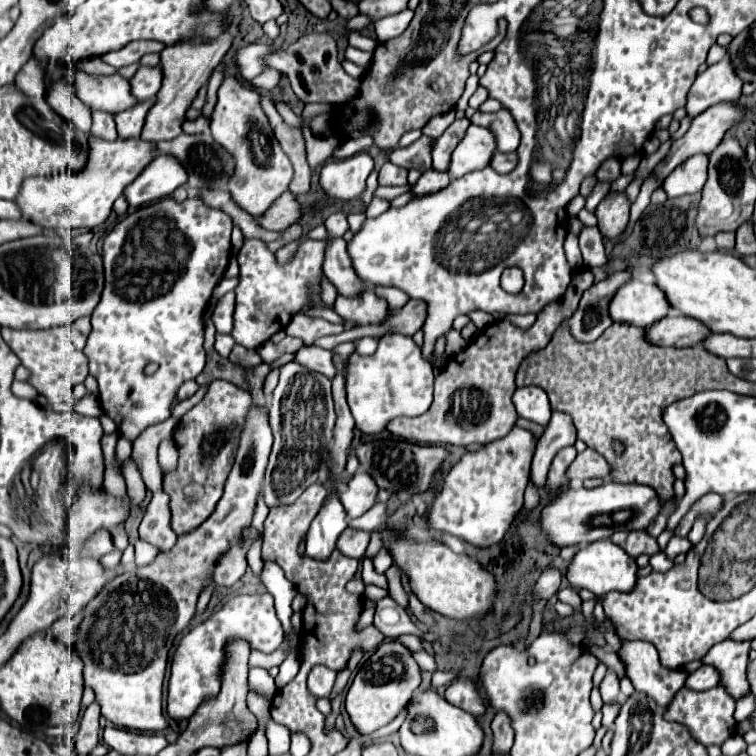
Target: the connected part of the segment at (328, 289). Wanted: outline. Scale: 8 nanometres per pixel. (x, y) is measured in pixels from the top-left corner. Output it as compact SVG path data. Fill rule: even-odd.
M324 276L324 278L322 278L322 296L321 296L321 299L326 304L326 306L332 308L334 306L336 298L337 298L336 289L328 281L328 279Z

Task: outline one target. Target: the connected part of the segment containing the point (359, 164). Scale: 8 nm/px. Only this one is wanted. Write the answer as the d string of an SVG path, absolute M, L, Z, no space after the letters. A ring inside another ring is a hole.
M368 152L356 154L346 160L328 162L320 172L320 184L326 194L342 202L352 202L366 190L366 178L370 176L372 166L374 162Z

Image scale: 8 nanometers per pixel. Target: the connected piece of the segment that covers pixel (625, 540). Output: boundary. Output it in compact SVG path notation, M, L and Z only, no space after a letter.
M614 532L610 538L614 544L624 548L630 556L638 558L640 554L654 554L658 552L658 544L654 538L650 538L646 532Z

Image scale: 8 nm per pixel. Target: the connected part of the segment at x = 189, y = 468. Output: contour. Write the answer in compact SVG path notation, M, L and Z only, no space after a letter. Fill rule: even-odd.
M214 380L208 386L204 400L188 410L176 426L174 442L180 454L178 470L164 476L164 490L170 494L172 530L178 536L202 524L202 520L214 512L218 500L222 498L250 404L252 396L246 390L224 380Z

